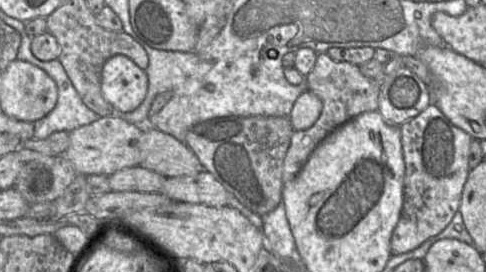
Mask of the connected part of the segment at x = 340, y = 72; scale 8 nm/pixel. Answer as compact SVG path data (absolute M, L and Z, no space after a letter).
M326 52L317 53L313 69L305 77L308 90L322 101L322 111L317 121L308 129L294 131L283 164L283 182L291 181L302 169L318 144L334 129L357 115L378 109L380 87L375 80L362 75L357 65L334 61Z

